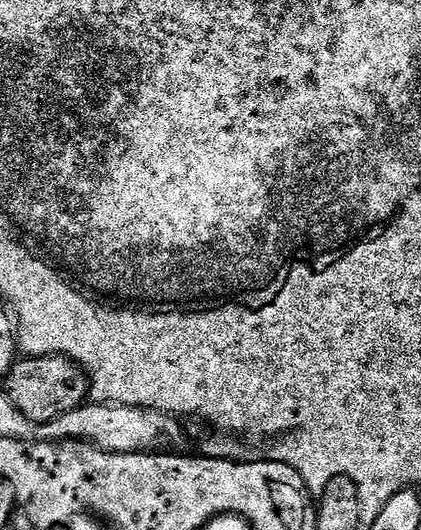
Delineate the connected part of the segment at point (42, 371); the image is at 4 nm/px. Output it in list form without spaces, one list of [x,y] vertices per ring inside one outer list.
[[[34,356],[17,359],[6,377],[6,391],[10,402],[30,422],[48,424],[55,416],[81,407],[89,399],[90,385],[83,368],[65,356]]]

